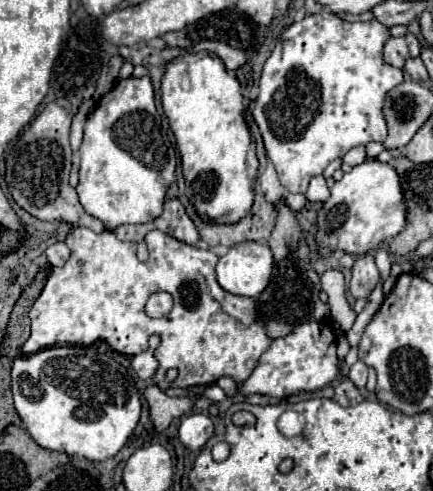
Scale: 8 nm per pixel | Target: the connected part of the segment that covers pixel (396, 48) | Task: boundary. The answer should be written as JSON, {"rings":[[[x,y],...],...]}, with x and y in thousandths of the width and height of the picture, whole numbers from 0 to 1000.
{"rings":[[[898,75],[894,92],[889,92],[889,124],[908,136],[931,141],[935,124],[945,120],[945,100],[931,75]]]}

